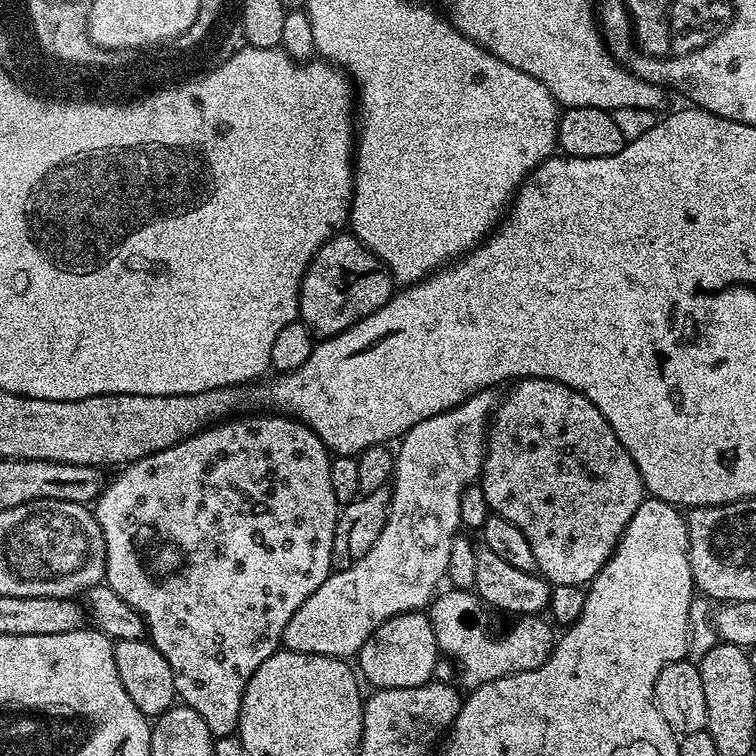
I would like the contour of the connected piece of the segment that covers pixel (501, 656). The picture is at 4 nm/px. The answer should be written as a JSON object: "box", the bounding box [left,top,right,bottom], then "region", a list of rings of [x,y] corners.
{"box":[426,588,554,689],"region":[[[461,588],[447,591],[441,591],[433,599],[426,615],[434,626],[434,638],[441,653],[445,657],[453,656],[456,659],[456,668],[460,671],[460,680],[465,684],[465,689],[479,688],[482,684],[526,670],[538,670],[538,666],[542,666],[552,657],[554,632],[552,636],[553,625],[547,619],[539,615],[522,616],[513,619],[513,624],[501,636],[495,636],[488,632],[483,618],[480,617],[482,601],[475,591],[464,592]]]}

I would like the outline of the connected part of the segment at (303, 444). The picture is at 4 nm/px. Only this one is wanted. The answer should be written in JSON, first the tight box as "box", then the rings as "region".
{"box":[94,414,338,738],"region":[[[252,414],[221,420],[215,426],[203,428],[190,438],[186,438],[166,450],[155,452],[146,458],[135,460],[133,464],[121,467],[117,471],[120,473],[113,480],[111,477],[110,482],[105,483],[104,491],[100,493],[100,497],[94,502],[94,515],[98,526],[102,530],[102,538],[106,544],[104,574],[107,584],[114,590],[114,594],[118,594],[118,598],[122,598],[122,602],[130,602],[130,606],[134,606],[134,610],[138,610],[138,614],[144,619],[144,625],[148,628],[148,636],[152,641],[152,645],[156,647],[158,654],[162,654],[162,658],[166,658],[166,662],[170,662],[170,674],[174,674],[174,690],[179,703],[186,705],[187,708],[194,710],[198,714],[202,714],[202,722],[206,722],[206,726],[212,731],[213,737],[216,738],[233,735],[239,729],[242,694],[246,690],[248,679],[252,677],[254,670],[258,670],[258,666],[262,666],[262,662],[266,662],[266,658],[273,656],[281,647],[281,637],[284,635],[286,622],[290,622],[290,618],[294,618],[294,610],[298,610],[298,606],[302,606],[302,602],[306,602],[306,598],[310,598],[310,594],[314,594],[314,590],[318,590],[318,586],[322,586],[322,582],[326,582],[326,578],[331,576],[334,571],[332,566],[332,547],[334,546],[334,530],[336,529],[338,505],[334,498],[334,486],[330,486],[330,466],[332,461],[328,449],[324,447],[324,444],[318,438],[318,434],[314,434],[314,430],[307,428],[301,420],[293,420],[292,417],[283,414],[248,415]]]}

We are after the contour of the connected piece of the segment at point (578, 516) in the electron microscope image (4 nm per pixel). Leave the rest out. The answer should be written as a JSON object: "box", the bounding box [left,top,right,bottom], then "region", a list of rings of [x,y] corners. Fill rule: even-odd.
{"box":[478,376,646,585],"region":[[[526,376],[522,380],[515,381],[508,390],[509,392],[504,397],[502,395],[499,397],[486,433],[484,465],[480,467],[478,481],[478,488],[484,491],[482,499],[495,515],[506,518],[506,522],[514,522],[514,526],[518,526],[518,530],[522,530],[526,542],[530,542],[530,550],[534,550],[534,562],[539,575],[543,576],[549,584],[587,585],[596,577],[598,570],[602,570],[605,562],[611,558],[612,552],[620,540],[620,535],[626,530],[630,518],[634,518],[634,510],[638,510],[638,506],[646,498],[642,474],[638,474],[638,466],[634,466],[634,458],[630,458],[626,446],[622,446],[622,442],[618,442],[618,434],[614,434],[614,430],[610,430],[610,422],[606,422],[606,418],[602,418],[598,406],[594,406],[594,402],[590,402],[590,398],[578,394],[578,390],[570,390],[570,386],[562,386],[562,382],[533,376]]]}

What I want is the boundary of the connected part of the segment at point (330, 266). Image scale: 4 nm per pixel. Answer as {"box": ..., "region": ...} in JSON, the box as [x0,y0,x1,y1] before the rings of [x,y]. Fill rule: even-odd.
{"box":[299,234,394,337],"region":[[[337,234],[312,255],[300,283],[299,319],[317,337],[337,336],[354,322],[374,314],[393,295],[394,281],[386,265],[356,236]]]}

